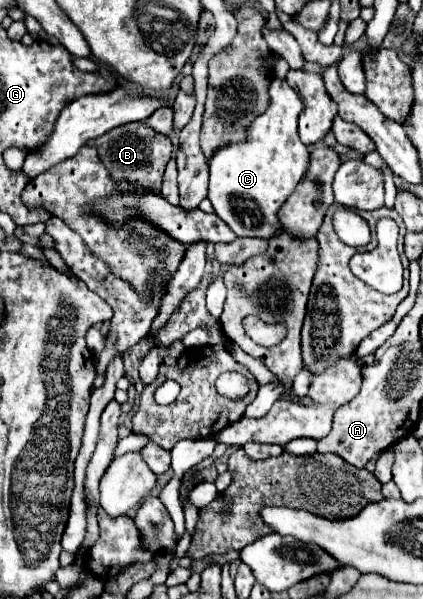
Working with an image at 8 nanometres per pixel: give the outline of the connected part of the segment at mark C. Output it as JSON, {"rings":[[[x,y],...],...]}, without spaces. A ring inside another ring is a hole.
{"rings":[[[274,78],[270,84],[270,100],[268,110],[248,128],[246,142],[222,146],[210,160],[208,198],[214,212],[236,236],[268,240],[280,232],[278,210],[308,168],[310,152],[298,138],[298,116],[302,112],[300,96],[286,80]]]}

